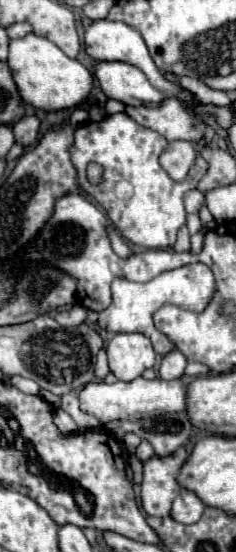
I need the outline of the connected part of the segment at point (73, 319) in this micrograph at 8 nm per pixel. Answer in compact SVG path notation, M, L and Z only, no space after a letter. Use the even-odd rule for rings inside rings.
M73 306L73 310L69 310L69 312L57 312L53 318L61 324L61 326L79 326L79 324L83 324L85 322L85 314L87 314L87 310L83 308L83 306Z

